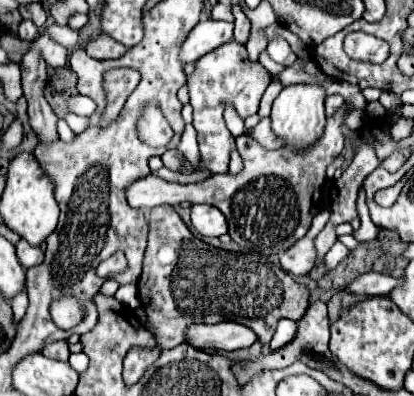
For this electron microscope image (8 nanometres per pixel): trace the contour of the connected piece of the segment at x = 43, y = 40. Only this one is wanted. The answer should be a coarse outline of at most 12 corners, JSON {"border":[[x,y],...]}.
{"border":[[47,34],[29,44],[51,68],[63,68],[67,50]]}

